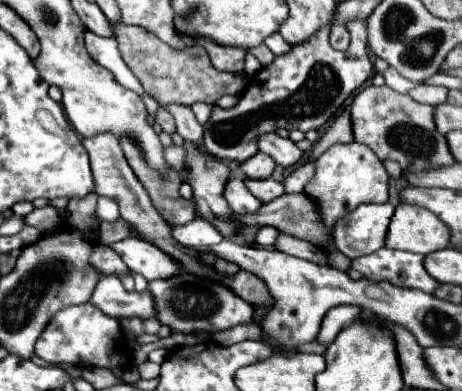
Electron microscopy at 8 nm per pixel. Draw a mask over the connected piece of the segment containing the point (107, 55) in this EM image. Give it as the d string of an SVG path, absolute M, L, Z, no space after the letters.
M87 32L85 34L85 46L87 46L89 54L93 56L93 60L97 60L101 66L105 66L107 70L113 72L113 76L117 78L119 84L123 84L125 88L137 92L141 98L145 98L145 106L147 106L147 110L149 110L149 114L151 114L154 120L153 128L157 134L162 132L161 127L155 121L155 115L157 110L159 110L159 106L153 100L149 100L147 94L143 94L143 88L139 86L137 78L133 76L133 72L123 62L121 52L117 48L117 42L113 38L103 38L103 36L95 36L95 34Z

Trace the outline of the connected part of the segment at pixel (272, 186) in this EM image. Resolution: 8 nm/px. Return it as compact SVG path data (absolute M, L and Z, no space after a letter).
M245 178L245 186L251 190L251 194L255 194L263 202L271 202L273 198L277 198L277 196L281 196L285 192L283 184L275 182L273 178L263 178L263 180Z

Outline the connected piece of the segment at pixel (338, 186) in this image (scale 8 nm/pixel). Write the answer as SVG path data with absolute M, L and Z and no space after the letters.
M349 142L349 144L335 144L317 158L315 176L305 186L303 192L313 200L317 200L321 216L331 232L339 216L347 214L355 206L365 202L387 202L387 182L389 174L383 168L383 162L373 154L373 150L359 142Z

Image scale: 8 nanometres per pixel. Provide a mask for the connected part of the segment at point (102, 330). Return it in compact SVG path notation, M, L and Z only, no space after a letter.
M91 302L83 306L71 306L61 310L51 318L47 330L39 336L35 344L35 354L49 364L73 364L79 368L105 368L105 370L123 370L129 356L129 342L123 334L123 328L117 318L103 314Z

